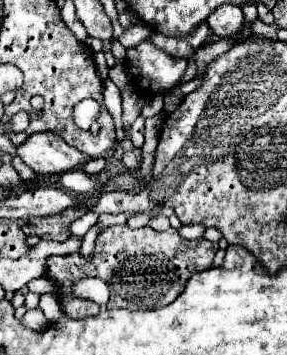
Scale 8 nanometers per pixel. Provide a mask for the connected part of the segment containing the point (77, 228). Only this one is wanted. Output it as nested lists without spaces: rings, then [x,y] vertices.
[[[85,213],[85,215],[79,217],[73,225],[69,225],[71,235],[75,235],[75,237],[83,237],[83,235],[89,231],[89,227],[91,227],[97,219],[99,219],[97,213]]]

